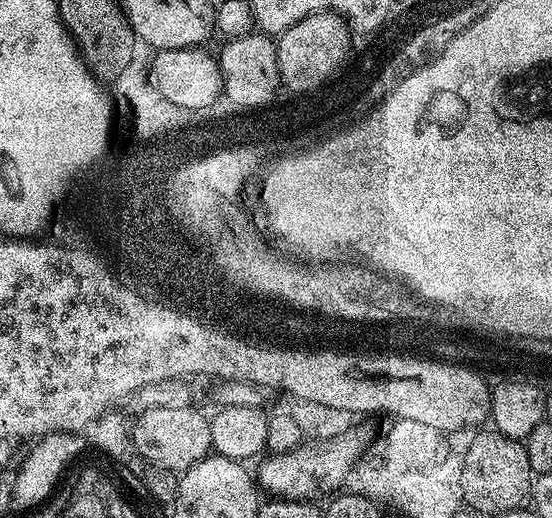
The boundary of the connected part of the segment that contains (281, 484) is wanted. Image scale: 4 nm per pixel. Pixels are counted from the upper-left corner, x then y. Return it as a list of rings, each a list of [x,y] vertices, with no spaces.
[[[347,435],[347,439],[335,439],[331,447],[307,441],[289,451],[268,454],[259,467],[259,475],[257,471],[258,486],[266,494],[267,491],[271,494],[268,496],[281,499],[315,501],[327,497],[327,487],[335,487],[335,483],[339,483],[339,475],[347,471],[347,463],[351,463],[351,455],[355,455],[355,440],[355,435]]]

